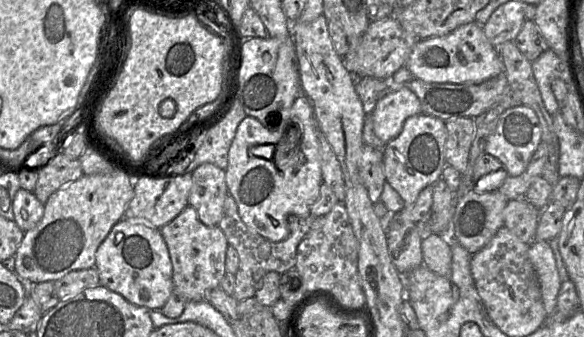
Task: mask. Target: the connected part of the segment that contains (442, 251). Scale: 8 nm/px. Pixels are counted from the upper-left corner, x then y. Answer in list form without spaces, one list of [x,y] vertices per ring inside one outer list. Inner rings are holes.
[[[438,234],[424,235],[421,242],[423,264],[434,273],[450,277],[452,248]]]

